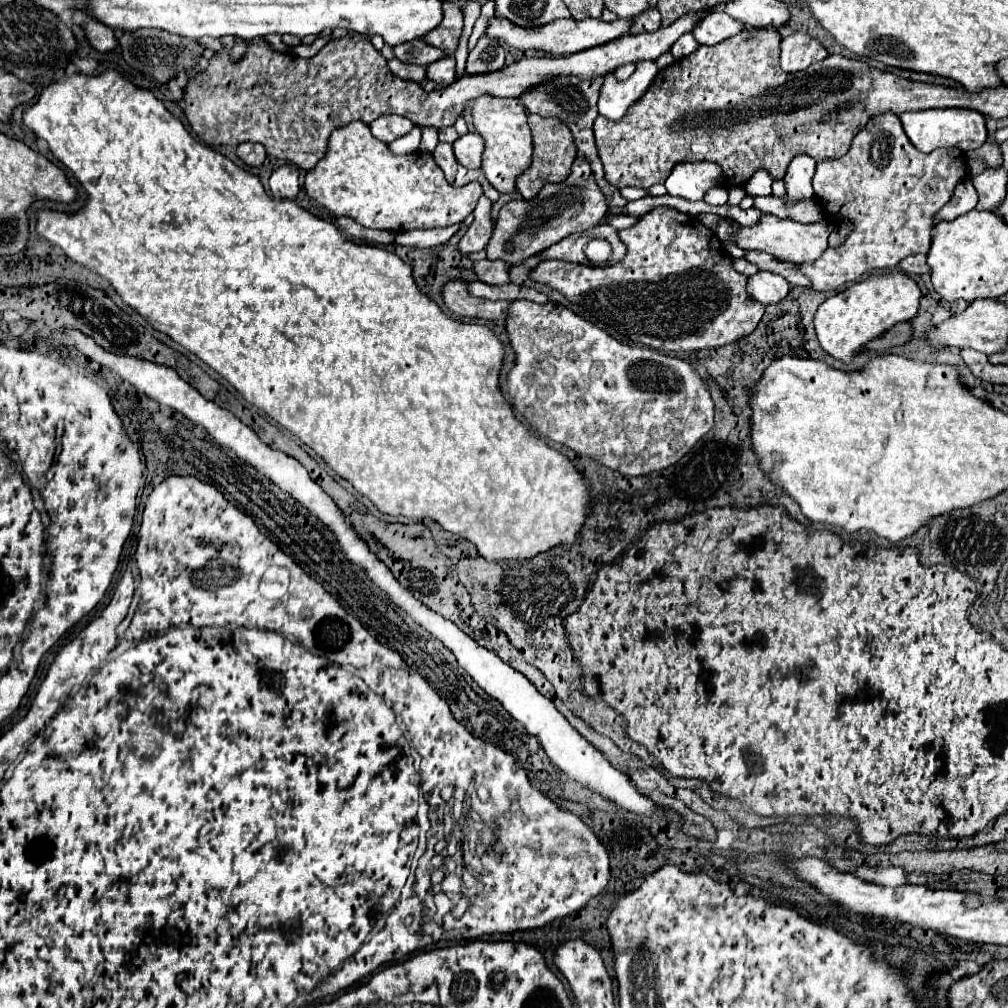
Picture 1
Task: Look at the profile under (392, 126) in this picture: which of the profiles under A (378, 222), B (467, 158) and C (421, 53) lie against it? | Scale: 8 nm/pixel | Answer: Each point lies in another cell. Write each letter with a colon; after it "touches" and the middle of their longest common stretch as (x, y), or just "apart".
A: touches (375, 136)
B: apart
C: apart

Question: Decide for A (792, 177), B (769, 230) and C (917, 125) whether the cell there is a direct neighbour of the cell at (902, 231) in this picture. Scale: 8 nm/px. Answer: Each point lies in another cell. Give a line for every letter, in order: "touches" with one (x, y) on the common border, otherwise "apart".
A: touches (811, 181)
B: touches (815, 260)
C: touches (921, 150)

